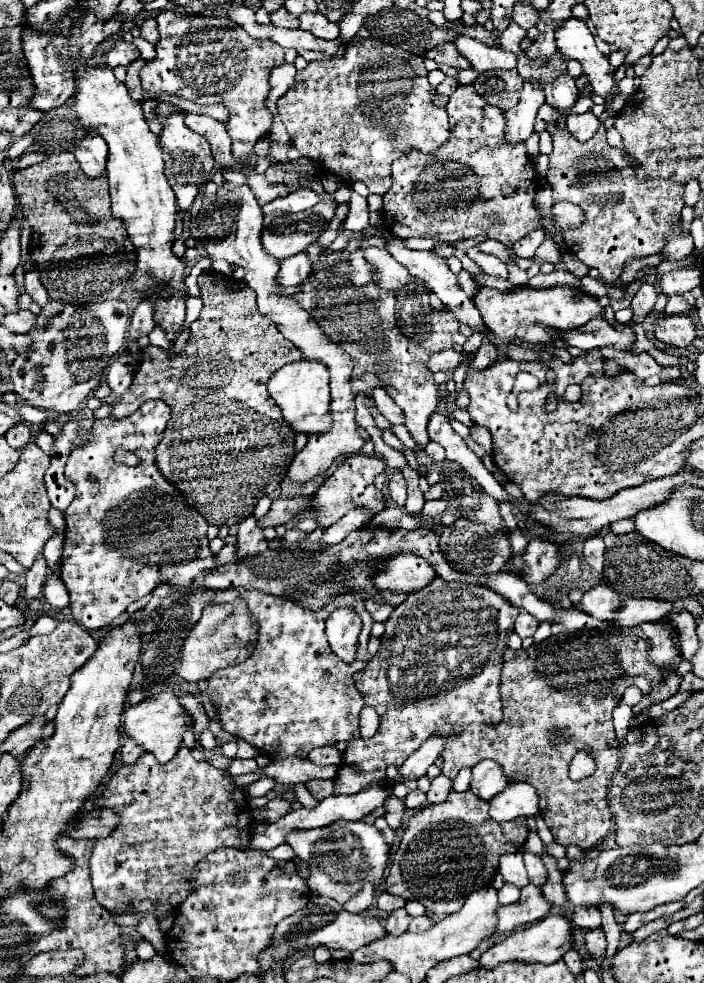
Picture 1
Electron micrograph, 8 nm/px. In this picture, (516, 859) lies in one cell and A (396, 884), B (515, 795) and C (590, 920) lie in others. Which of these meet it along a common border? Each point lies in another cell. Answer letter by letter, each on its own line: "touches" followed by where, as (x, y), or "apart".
A: touches (505, 853)
B: apart
C: apart

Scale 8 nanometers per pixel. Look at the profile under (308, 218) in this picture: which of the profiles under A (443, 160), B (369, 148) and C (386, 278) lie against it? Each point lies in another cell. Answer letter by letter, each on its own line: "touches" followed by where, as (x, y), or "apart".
A: apart
B: apart
C: apart

